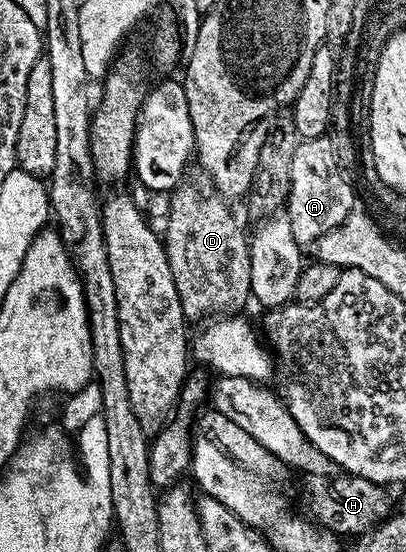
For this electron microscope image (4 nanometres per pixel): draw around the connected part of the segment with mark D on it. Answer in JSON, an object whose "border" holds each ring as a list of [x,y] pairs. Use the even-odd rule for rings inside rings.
{"border":[[[185,174],[183,183],[171,192],[168,228],[162,231],[170,273],[174,273],[185,320],[232,317],[250,303],[250,239],[210,176],[192,174]]]}

